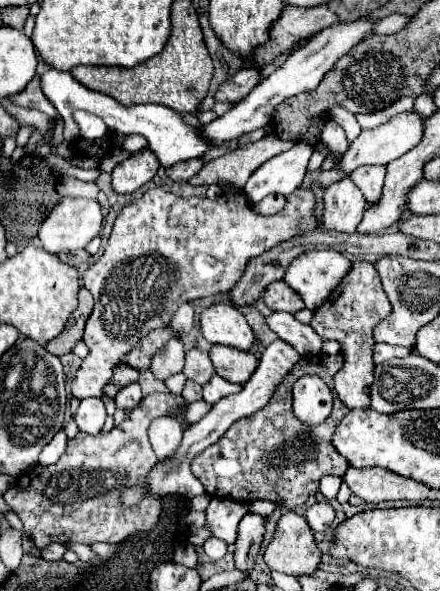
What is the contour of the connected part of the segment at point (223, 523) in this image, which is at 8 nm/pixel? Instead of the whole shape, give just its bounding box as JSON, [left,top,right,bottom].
[206,498,248,544]

